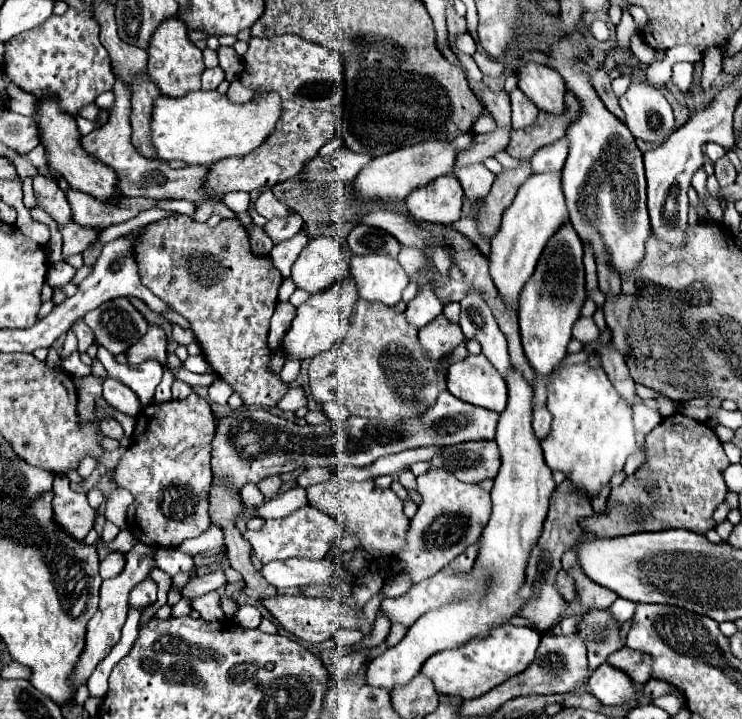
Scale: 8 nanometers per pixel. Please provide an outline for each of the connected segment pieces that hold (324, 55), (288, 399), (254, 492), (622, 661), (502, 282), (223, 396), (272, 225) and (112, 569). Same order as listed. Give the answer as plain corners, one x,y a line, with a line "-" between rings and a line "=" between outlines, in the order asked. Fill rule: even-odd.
270,37
248,41
250,49
244,55
244,85
258,89
260,95
276,91
282,97
284,113
268,143
252,151
248,157
228,157
212,165
212,185
228,191
254,191
258,187
274,187
296,177
302,167
318,155
318,149
336,135
340,115
340,99
344,89
342,59
336,51
310,43
302,37
=
301,387
290,388
277,406
283,411
297,411
306,406
307,396
=
248,483
243,487
241,490
241,497
246,506
261,505
265,501
258,487
252,483
=
622,647
620,651
612,653
612,657
608,657
608,663
628,673
636,685
644,685
652,677
652,657
648,653
=
538,173
532,175
516,193
516,199
502,215
500,231
492,239
488,263
490,275
500,297
518,311
518,295
524,283
532,277
536,261
556,229
568,219
568,209
564,205
564,193
560,191
560,173
=
216,379
210,387
208,387
208,391
210,391
210,399
214,401
214,403
226,403
228,401
228,397
232,395
232,387
226,383
226,381
222,381
222,379
=
290,215
286,219
272,219
262,229
272,239
272,243
278,245
280,241
294,237
302,229
302,225
304,225
304,221
300,215
=
110,553
102,563
100,563
100,577
102,579
110,579
110,577
116,577
122,573
126,565
126,557
124,553

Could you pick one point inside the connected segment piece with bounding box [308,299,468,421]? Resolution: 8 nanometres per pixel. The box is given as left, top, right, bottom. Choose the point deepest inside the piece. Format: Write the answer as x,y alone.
379,370

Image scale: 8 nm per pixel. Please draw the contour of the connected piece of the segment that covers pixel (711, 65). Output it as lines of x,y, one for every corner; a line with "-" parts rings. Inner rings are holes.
712,47
703,57
702,89
704,89
704,103
710,103
714,95
710,93
710,83
722,72
723,54
721,49

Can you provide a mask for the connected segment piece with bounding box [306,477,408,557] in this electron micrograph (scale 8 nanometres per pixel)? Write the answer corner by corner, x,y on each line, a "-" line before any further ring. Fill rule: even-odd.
334,477
326,483
308,487
306,493
308,503
312,507
320,507
326,513
332,513
334,507
340,507
346,513
344,527
358,533
362,549
368,551
372,557
390,557
404,547
408,517
402,511
402,501
392,489
378,489
372,481
344,481

